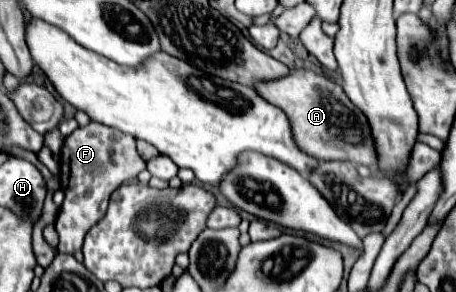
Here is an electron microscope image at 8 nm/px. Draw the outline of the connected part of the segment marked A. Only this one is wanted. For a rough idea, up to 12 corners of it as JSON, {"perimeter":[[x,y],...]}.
{"perimeter":[[293,69],[253,89],[319,161],[375,167],[367,117],[341,85]]}

